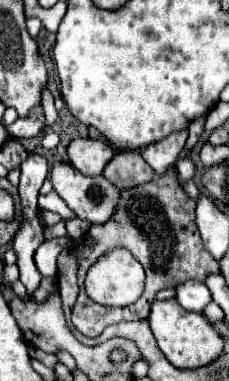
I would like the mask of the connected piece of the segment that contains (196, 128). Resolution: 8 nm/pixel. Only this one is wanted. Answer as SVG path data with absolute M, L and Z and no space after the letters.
M201 117L197 123L193 121L193 123L189 125L189 139L187 139L187 145L185 145L185 149L183 149L183 153L181 153L179 157L189 157L189 153L193 151L193 147L197 145L197 141L199 141L199 137L201 137L201 133L203 133L203 123L205 123L205 119Z

